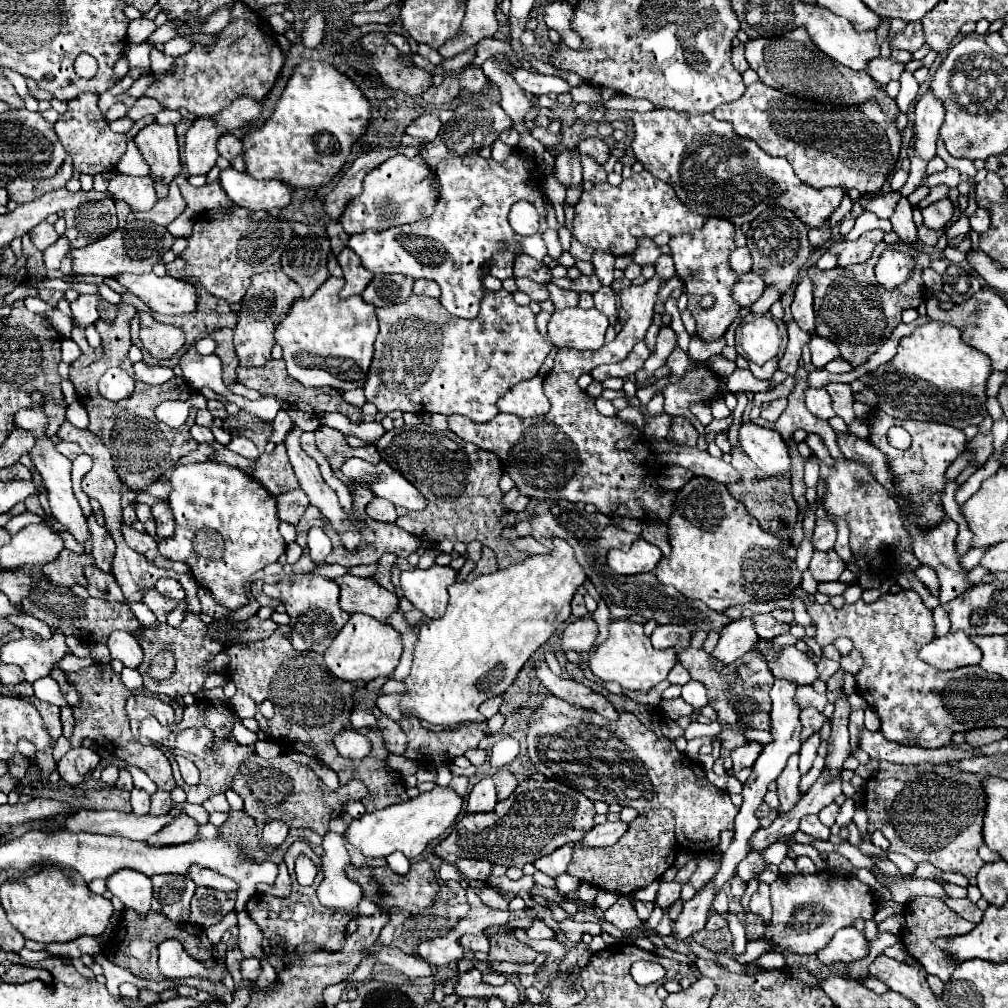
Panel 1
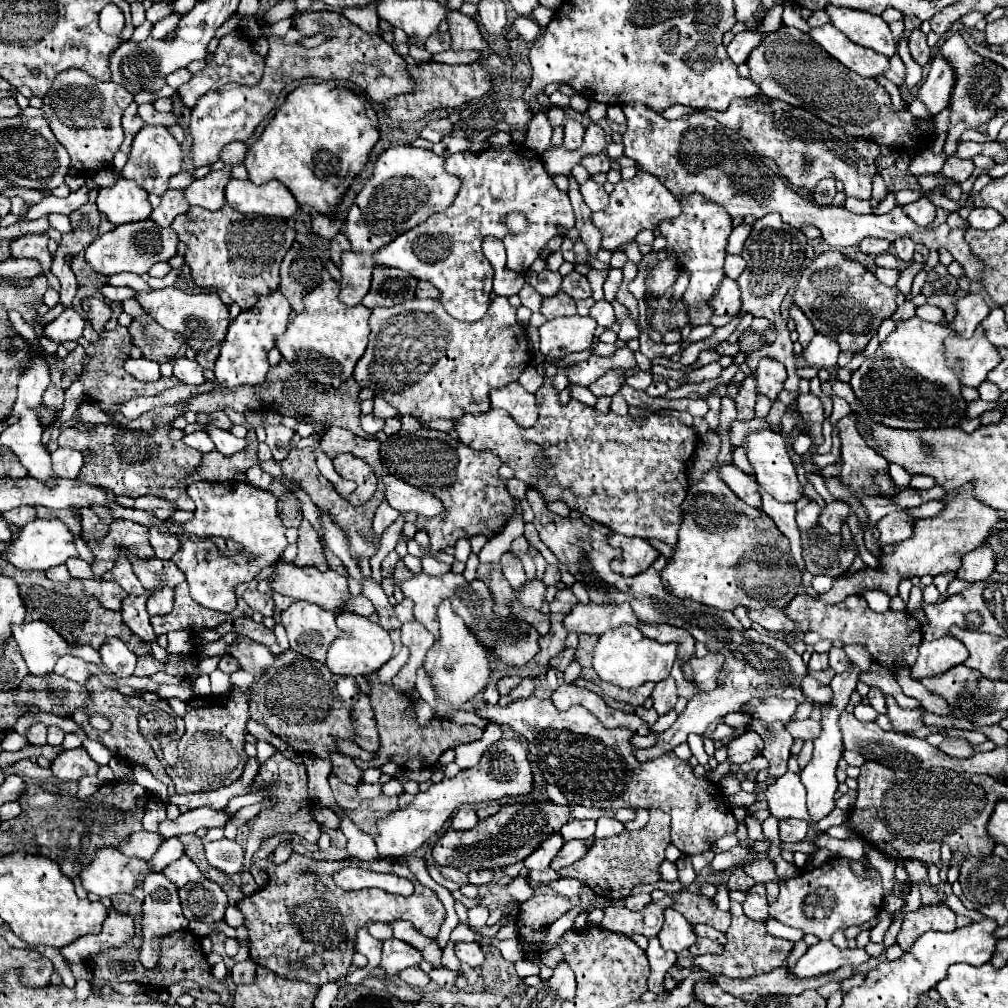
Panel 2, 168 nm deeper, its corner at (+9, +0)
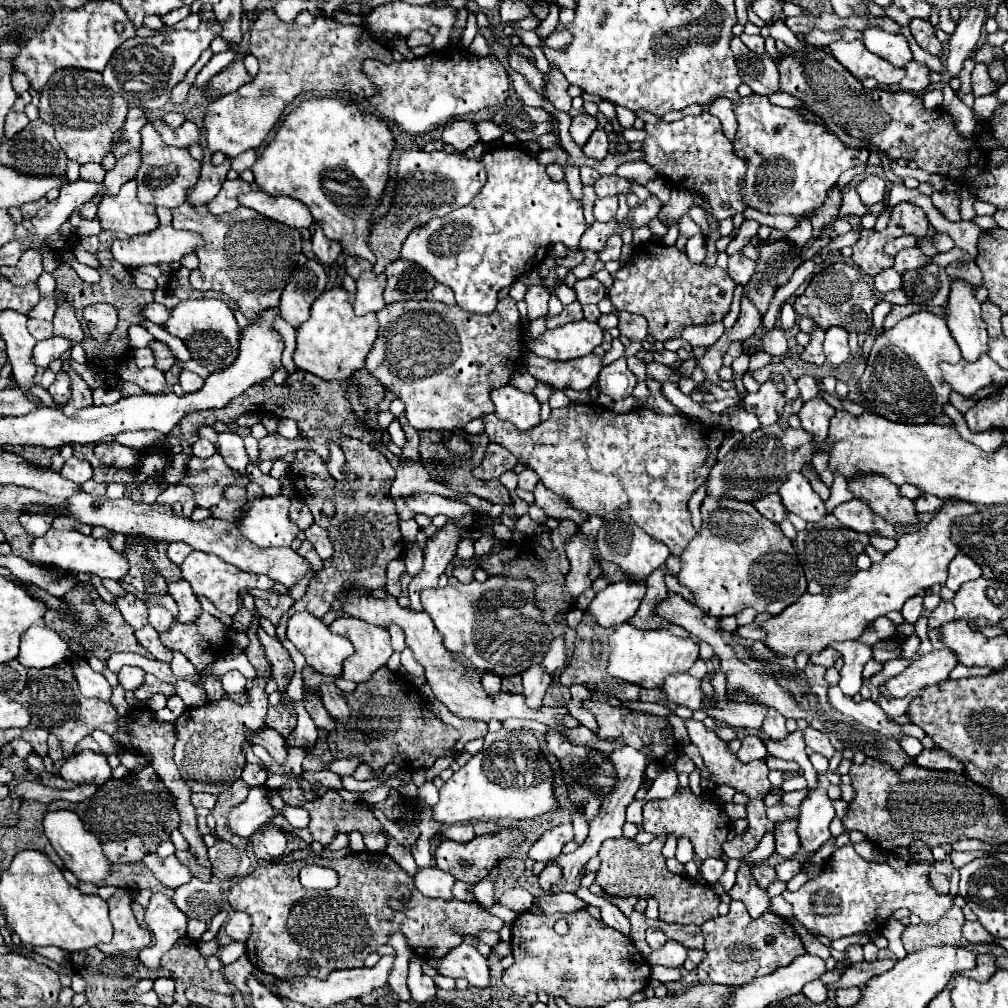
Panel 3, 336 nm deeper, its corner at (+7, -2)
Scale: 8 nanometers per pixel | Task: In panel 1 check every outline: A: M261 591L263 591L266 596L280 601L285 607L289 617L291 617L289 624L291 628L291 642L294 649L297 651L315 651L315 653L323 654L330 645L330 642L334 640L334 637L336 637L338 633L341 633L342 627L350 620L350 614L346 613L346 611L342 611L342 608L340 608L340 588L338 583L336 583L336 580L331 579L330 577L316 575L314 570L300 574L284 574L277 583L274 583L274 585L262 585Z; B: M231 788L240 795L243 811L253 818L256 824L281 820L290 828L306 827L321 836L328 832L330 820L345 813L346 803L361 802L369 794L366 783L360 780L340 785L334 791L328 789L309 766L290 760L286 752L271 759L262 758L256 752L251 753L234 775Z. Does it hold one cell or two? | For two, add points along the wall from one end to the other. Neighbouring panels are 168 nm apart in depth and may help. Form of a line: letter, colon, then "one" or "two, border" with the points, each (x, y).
A: one
B: one

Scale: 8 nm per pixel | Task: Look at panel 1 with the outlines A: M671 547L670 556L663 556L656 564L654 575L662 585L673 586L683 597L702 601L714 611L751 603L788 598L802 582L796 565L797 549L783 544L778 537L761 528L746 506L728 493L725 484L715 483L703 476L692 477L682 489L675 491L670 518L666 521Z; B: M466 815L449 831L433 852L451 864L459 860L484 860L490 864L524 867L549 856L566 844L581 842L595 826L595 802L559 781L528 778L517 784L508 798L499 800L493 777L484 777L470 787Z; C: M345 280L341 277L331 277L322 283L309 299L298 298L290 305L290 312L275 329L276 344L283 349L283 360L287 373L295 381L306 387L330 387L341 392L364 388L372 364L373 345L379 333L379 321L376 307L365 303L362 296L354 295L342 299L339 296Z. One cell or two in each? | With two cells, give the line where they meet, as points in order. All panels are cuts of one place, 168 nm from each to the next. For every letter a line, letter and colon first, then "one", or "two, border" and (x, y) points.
A: one
B: two, border (498, 799), (491, 810), (466, 812)
C: one

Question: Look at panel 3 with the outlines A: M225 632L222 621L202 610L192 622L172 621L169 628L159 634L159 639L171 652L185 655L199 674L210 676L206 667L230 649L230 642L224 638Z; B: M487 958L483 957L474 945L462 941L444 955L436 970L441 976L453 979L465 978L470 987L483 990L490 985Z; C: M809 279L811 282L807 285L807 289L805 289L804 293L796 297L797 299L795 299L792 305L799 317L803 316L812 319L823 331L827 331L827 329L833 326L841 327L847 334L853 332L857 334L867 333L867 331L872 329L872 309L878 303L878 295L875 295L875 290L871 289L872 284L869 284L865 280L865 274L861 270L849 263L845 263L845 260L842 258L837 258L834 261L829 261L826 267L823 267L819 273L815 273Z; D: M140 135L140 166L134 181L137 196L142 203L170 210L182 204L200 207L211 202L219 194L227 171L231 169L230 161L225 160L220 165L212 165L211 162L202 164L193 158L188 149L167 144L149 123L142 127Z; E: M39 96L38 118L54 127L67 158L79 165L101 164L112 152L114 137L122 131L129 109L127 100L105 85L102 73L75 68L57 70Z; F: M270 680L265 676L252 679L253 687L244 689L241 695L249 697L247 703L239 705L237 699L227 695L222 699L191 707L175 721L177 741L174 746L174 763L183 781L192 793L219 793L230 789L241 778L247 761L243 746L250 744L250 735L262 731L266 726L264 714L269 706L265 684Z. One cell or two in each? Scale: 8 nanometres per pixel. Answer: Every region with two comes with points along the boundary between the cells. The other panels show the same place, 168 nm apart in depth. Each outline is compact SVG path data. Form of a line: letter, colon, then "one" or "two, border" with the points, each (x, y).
A: one
B: one
C: one
D: two, border (202, 164), (199, 167), (199, 174), (195, 182), (185, 192), (184, 203)
E: one
F: one

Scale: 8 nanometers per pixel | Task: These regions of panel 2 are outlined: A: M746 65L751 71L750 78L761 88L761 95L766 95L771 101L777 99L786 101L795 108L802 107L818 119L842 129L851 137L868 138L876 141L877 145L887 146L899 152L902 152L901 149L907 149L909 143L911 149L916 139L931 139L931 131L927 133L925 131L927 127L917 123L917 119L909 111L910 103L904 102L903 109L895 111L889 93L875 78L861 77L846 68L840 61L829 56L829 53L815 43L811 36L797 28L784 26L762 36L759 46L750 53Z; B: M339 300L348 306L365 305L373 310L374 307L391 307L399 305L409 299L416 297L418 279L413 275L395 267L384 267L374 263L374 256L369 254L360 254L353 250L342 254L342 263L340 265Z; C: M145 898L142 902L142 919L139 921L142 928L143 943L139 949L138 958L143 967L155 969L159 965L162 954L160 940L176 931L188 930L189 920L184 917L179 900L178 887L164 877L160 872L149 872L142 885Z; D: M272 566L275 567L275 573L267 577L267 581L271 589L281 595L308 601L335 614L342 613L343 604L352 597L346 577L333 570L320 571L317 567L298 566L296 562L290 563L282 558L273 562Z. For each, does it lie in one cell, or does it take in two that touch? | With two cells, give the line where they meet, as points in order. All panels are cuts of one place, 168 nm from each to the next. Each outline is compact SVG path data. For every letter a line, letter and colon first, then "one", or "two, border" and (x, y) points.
A: one
B: two, border (376, 266), (372, 270), (369, 289), (362, 298), (362, 303)
C: one
D: one

